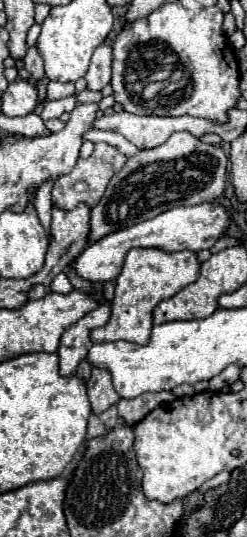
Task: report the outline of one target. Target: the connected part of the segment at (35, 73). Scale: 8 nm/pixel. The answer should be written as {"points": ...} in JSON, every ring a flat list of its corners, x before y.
{"points":[[30,47,26,57,24,57,24,69,28,69,32,73,32,81,38,81,40,77,44,77,44,61,38,53,38,47]]}

